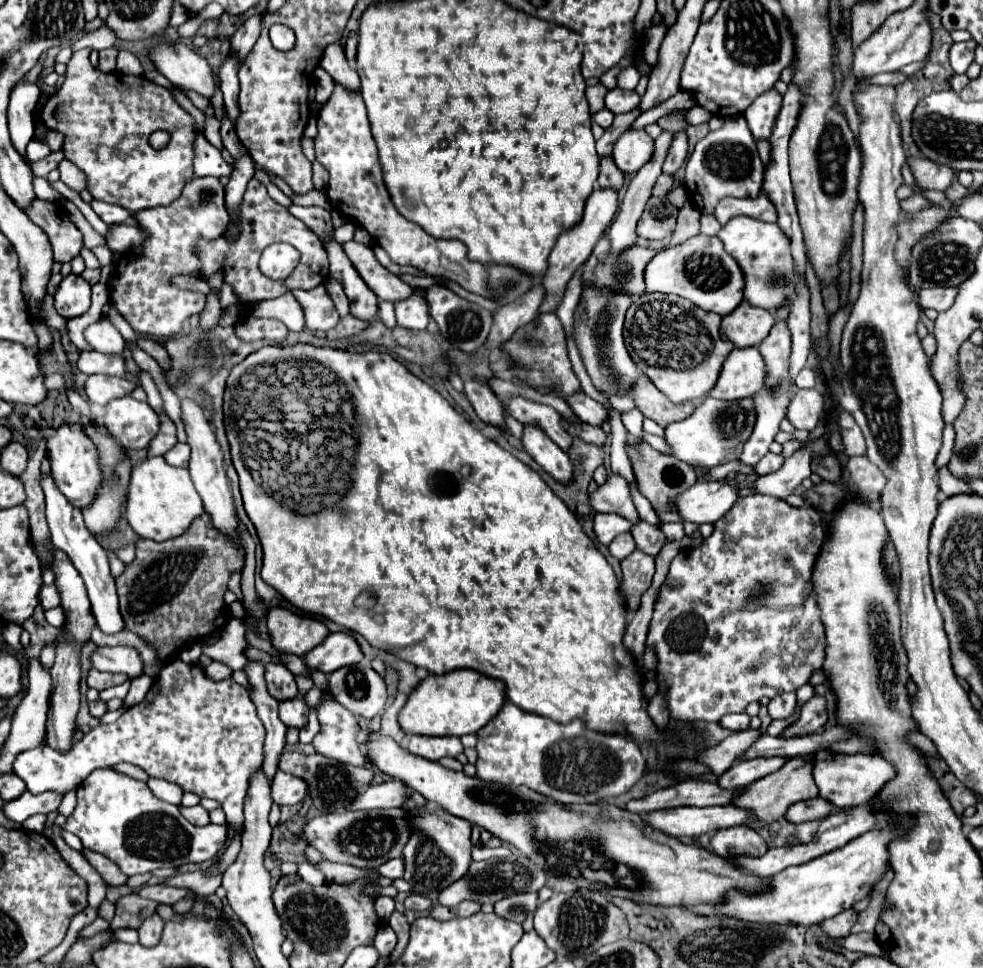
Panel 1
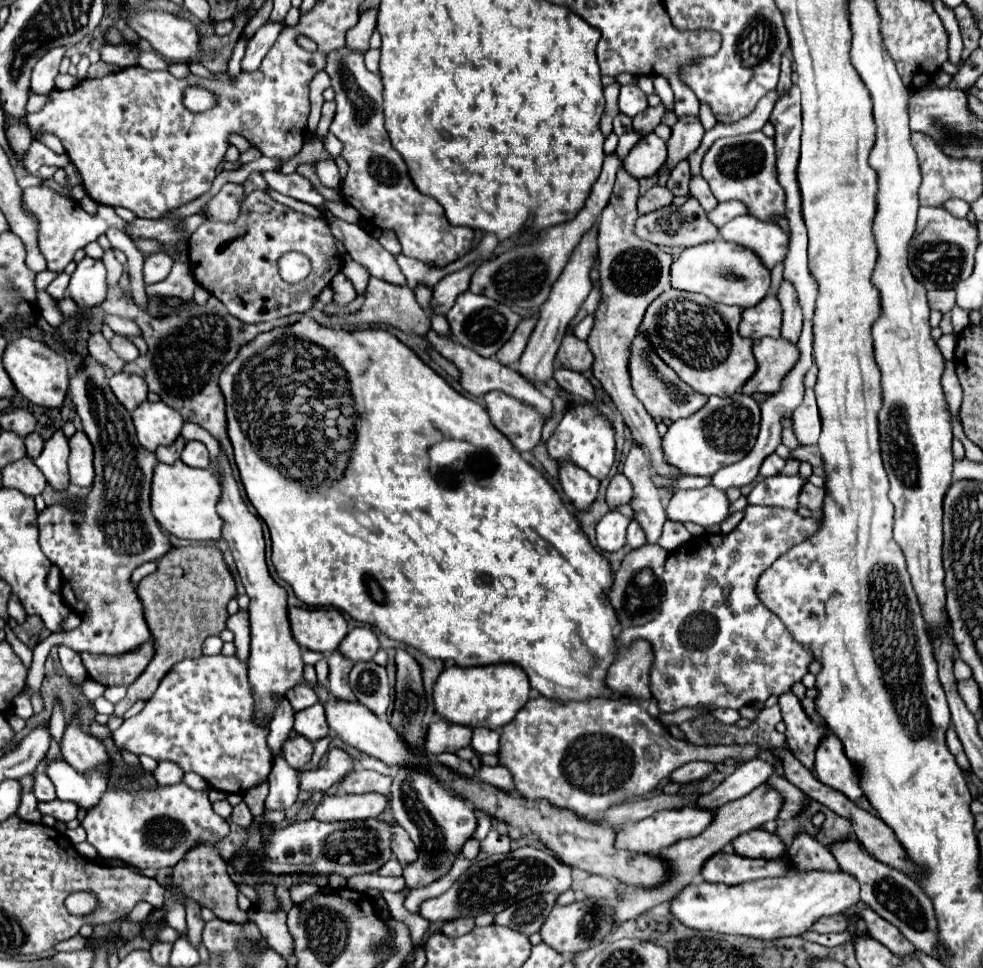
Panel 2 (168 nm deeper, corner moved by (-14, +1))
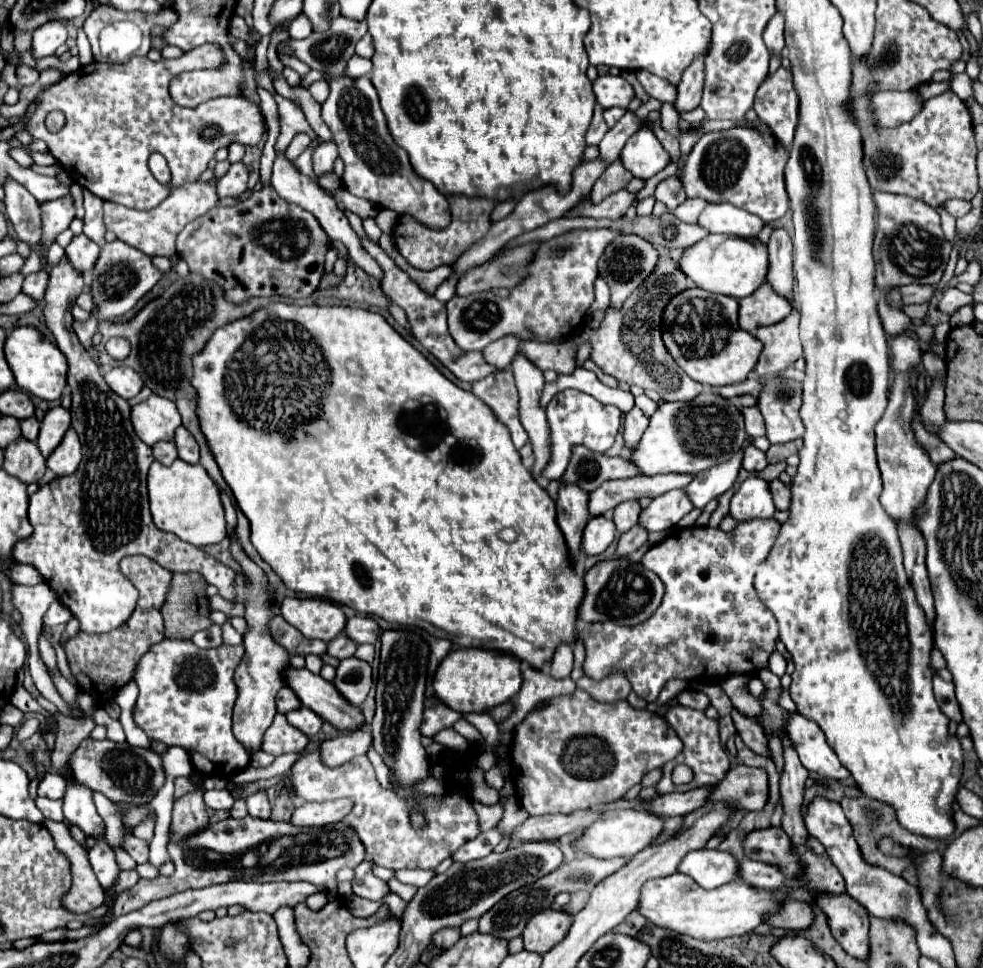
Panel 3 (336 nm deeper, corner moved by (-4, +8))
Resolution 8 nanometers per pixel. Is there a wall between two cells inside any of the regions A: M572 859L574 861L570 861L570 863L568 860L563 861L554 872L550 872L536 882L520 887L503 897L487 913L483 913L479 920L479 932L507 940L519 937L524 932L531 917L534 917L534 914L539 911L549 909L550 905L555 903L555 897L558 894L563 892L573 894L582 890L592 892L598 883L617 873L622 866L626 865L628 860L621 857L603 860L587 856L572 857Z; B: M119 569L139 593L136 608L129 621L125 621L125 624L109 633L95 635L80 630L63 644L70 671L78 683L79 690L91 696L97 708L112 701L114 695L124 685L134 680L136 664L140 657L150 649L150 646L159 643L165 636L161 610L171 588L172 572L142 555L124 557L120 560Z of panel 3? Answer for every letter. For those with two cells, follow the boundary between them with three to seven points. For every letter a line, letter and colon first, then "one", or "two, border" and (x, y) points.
A: one
B: one

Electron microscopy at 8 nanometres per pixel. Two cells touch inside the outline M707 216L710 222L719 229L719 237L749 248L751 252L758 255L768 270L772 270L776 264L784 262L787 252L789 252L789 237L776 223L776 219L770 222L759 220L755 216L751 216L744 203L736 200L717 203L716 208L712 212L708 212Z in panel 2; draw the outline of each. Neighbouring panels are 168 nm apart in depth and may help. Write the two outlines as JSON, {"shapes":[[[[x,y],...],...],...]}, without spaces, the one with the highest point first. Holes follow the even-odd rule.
{"shapes":[[[[727,201],[717,203],[716,208],[712,212],[708,212],[707,216],[710,222],[716,226],[716,228],[722,228],[728,221],[736,218],[736,216],[742,216],[749,213],[747,207],[741,201]]],[[[750,213],[736,216],[736,218],[724,224],[722,228],[719,228],[719,237],[740,244],[744,248],[749,248],[751,252],[758,255],[765,268],[772,270],[776,264],[784,262],[787,252],[789,252],[788,234],[776,222],[776,219],[770,222],[759,220],[755,216],[751,216]]]]}

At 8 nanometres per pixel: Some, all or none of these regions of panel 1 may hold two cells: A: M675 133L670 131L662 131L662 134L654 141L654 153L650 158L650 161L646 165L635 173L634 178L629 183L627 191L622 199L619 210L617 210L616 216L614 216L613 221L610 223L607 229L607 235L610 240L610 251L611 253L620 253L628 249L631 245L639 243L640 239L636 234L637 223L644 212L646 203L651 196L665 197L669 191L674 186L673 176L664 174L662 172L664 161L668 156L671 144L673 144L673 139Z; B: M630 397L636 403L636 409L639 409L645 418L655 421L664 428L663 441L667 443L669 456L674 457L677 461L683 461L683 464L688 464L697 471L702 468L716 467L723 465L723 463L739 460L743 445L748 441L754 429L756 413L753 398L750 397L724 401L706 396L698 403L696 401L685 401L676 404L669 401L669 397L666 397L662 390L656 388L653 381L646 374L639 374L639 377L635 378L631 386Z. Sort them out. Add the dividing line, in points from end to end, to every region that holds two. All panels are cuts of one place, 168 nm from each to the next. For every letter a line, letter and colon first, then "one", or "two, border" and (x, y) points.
A: two, border (663, 172), (653, 184), (651, 189), (652, 195)
B: two, border (697, 403), (694, 410), (686, 418), (670, 422), (664, 428)

